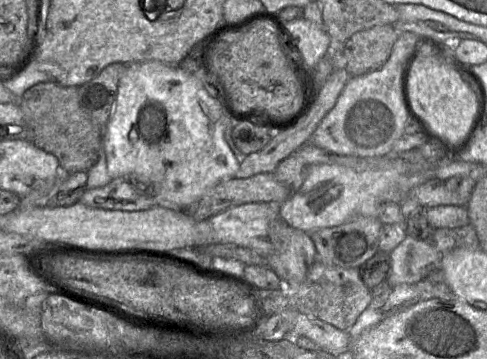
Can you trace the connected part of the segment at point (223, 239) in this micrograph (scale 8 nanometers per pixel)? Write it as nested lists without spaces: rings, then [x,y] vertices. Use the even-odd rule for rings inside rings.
[[[276,202],[246,203],[203,220],[207,221],[212,228],[212,243],[199,248],[226,244],[250,248],[261,255],[264,262],[280,277],[282,288],[289,293],[296,291],[317,260],[317,252],[310,233],[291,227],[281,217],[280,204]]]

